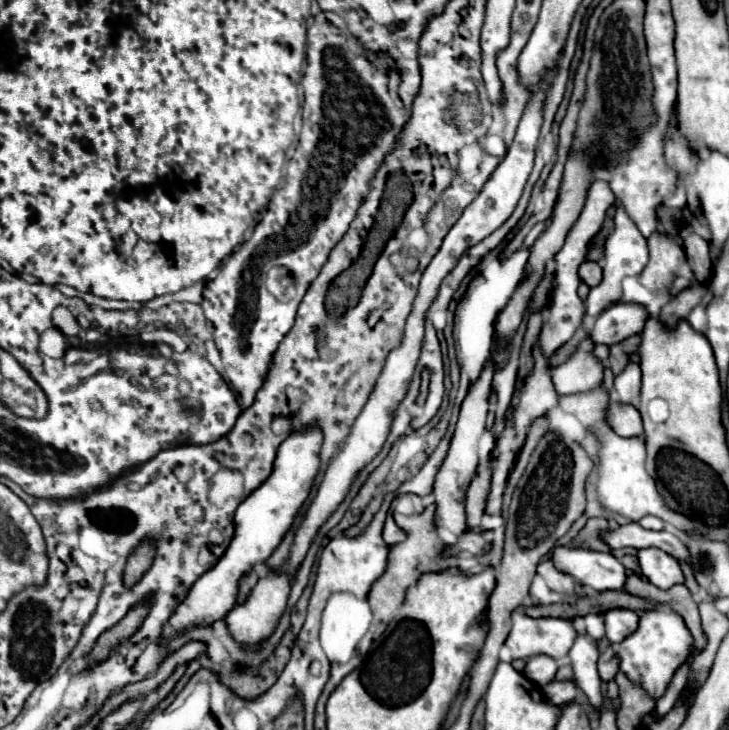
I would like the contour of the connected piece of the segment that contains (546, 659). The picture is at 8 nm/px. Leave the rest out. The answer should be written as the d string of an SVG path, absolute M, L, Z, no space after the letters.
M533 655L527 659L523 673L527 679L531 679L539 687L543 687L553 681L553 677L557 673L557 663L549 655Z

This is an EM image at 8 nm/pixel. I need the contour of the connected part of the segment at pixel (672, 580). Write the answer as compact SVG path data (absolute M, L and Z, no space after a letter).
M649 547L649 549L641 549L637 553L637 559L639 559L641 573L645 575L645 579L657 585L659 589L669 589L677 583L683 583L681 567L677 559L671 557L669 553Z

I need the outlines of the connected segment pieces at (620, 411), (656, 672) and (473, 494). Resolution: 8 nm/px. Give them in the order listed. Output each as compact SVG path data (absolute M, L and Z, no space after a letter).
M609 403L605 407L607 425L621 437L635 437L643 433L641 415L635 407L623 403Z
M659 605L649 611L637 611L637 615L639 615L637 631L613 647L615 657L619 659L619 671L623 671L633 685L641 687L651 699L661 699L669 683L673 681L675 671L691 655L695 655L697 649L683 619L665 605Z
M485 469L483 473L475 475L471 485L467 487L465 515L467 515L467 527L469 529L477 529L479 523L481 523L485 497L487 497L487 487L489 487L489 477L491 477L491 469Z

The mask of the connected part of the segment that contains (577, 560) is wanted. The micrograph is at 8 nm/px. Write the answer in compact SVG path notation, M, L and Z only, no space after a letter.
M557 545L551 553L551 561L557 571L575 577L583 587L591 587L595 591L623 589L627 579L625 567L609 553Z

